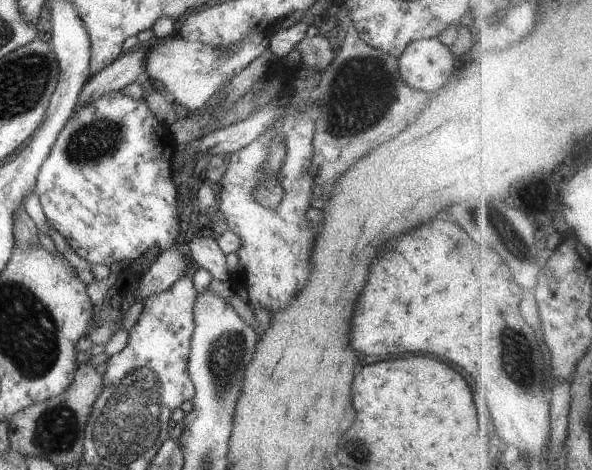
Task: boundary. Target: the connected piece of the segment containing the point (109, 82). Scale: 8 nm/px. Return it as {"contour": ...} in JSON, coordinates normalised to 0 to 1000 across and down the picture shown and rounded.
{"contour":[[[240,100],[228,111],[204,115],[162,162],[150,166],[135,196],[128,234],[135,234],[145,221],[155,221],[159,213],[182,200],[186,191],[206,194],[215,181],[235,172],[245,153],[250,106],[253,102]]]}

